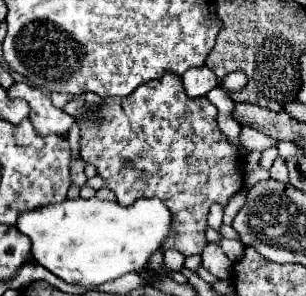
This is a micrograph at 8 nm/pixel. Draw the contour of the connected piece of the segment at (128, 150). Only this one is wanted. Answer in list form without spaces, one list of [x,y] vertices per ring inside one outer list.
[[[166,71],[166,73],[162,75],[162,79],[142,83],[142,85],[140,85],[132,95],[128,95],[128,97],[100,97],[100,95],[96,95],[96,93],[80,93],[80,95],[74,95],[74,97],[66,103],[64,111],[70,113],[70,115],[76,119],[78,127],[80,127],[80,155],[82,155],[84,163],[90,163],[90,165],[96,167],[96,173],[104,179],[104,187],[108,187],[108,189],[112,189],[112,191],[116,193],[116,201],[118,201],[120,205],[132,205],[132,203],[134,203],[136,199],[140,199],[140,197],[160,197],[160,199],[164,201],[164,205],[172,211],[172,215],[176,215],[176,235],[172,235],[172,239],[168,239],[168,249],[176,249],[176,251],[180,251],[184,257],[200,255],[202,249],[204,249],[204,245],[208,243],[206,237],[204,237],[204,231],[206,231],[206,227],[208,227],[208,223],[206,223],[206,221],[208,221],[208,207],[210,207],[212,203],[226,205],[232,195],[236,195],[238,191],[242,191],[242,181],[244,181],[244,171],[242,171],[242,169],[244,169],[244,161],[242,161],[242,157],[240,157],[240,163],[238,163],[238,153],[240,153],[238,147],[232,145],[232,143],[228,141],[228,137],[220,131],[218,121],[216,121],[216,117],[218,117],[216,107],[214,107],[206,97],[196,97],[196,99],[188,97],[186,91],[184,91],[182,79],[180,79],[178,75]]]

